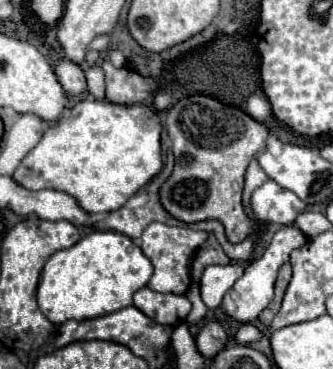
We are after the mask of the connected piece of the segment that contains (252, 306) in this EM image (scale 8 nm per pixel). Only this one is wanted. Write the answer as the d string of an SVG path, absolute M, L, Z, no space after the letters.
M296 227L280 229L280 231L272 237L272 243L270 243L270 247L266 249L266 253L264 253L258 261L250 263L250 265L246 267L244 275L234 283L234 287L228 289L228 293L226 293L224 299L222 299L222 309L224 309L234 321L238 321L238 323L252 323L252 321L256 321L258 315L262 313L262 309L266 309L266 305L268 305L268 303L272 301L272 297L274 297L274 281L276 281L276 273L278 273L280 265L288 261L292 249L302 247L306 241L308 241L306 235L304 235L300 229L296 229Z

